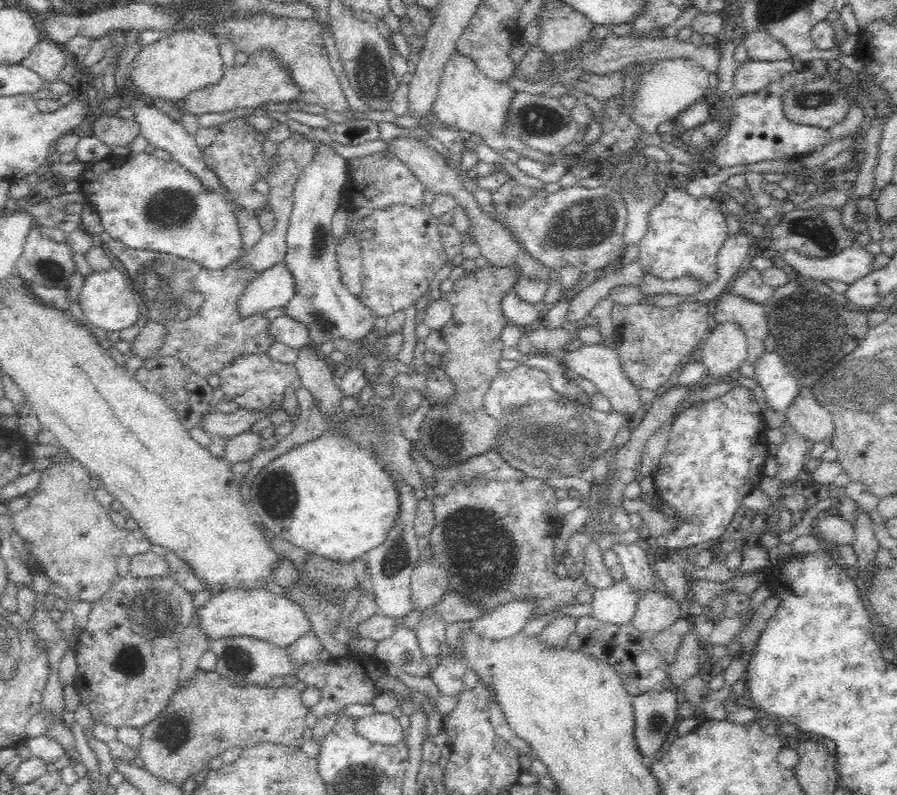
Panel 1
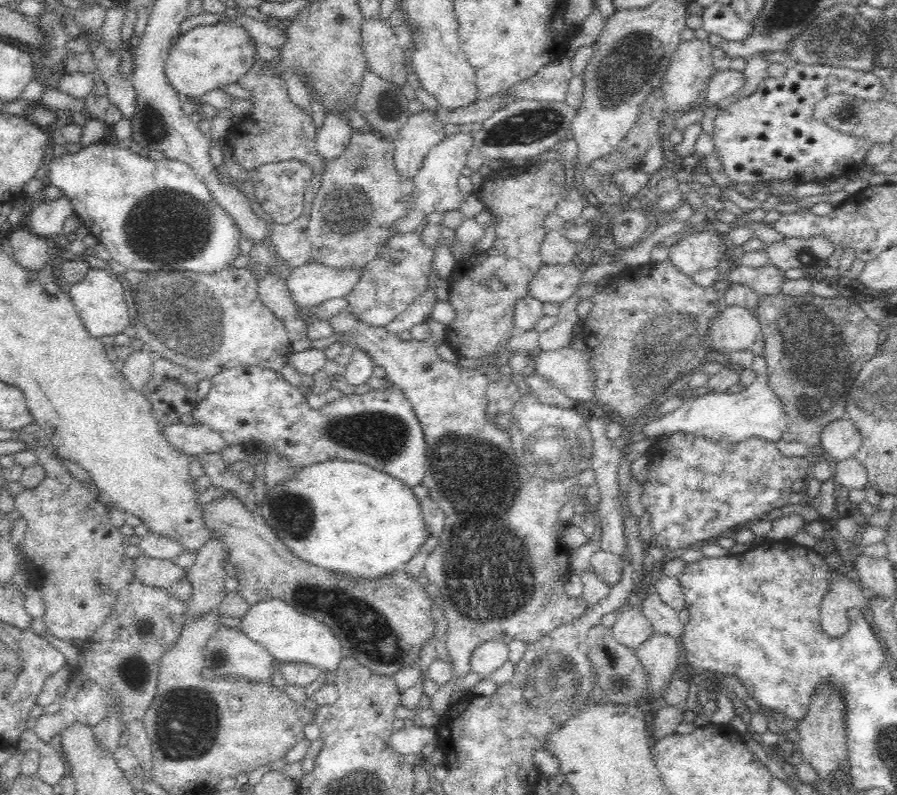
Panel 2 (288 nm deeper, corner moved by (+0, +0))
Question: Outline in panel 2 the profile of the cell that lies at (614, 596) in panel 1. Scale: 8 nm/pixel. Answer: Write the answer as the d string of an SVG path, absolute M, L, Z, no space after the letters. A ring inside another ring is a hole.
M628 594L626 600L620 602L620 606L614 610L616 618L610 626L610 634L624 646L638 650L638 646L652 634L652 622L646 618L640 598L634 594Z

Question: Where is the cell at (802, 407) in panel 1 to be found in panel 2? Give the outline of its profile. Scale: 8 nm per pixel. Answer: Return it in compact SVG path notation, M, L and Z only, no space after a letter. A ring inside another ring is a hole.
M834 420L828 426L824 426L818 434L818 456L834 462L842 462L846 458L852 458L852 454L860 448L860 434L852 426L850 420Z

